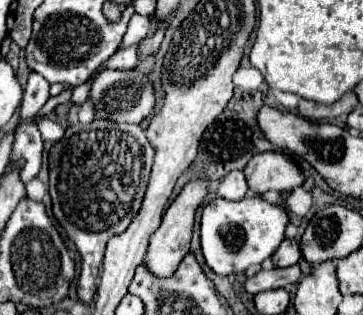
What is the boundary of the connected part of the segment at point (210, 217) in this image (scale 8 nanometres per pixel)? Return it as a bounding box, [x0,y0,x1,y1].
[201,197,287,275]

